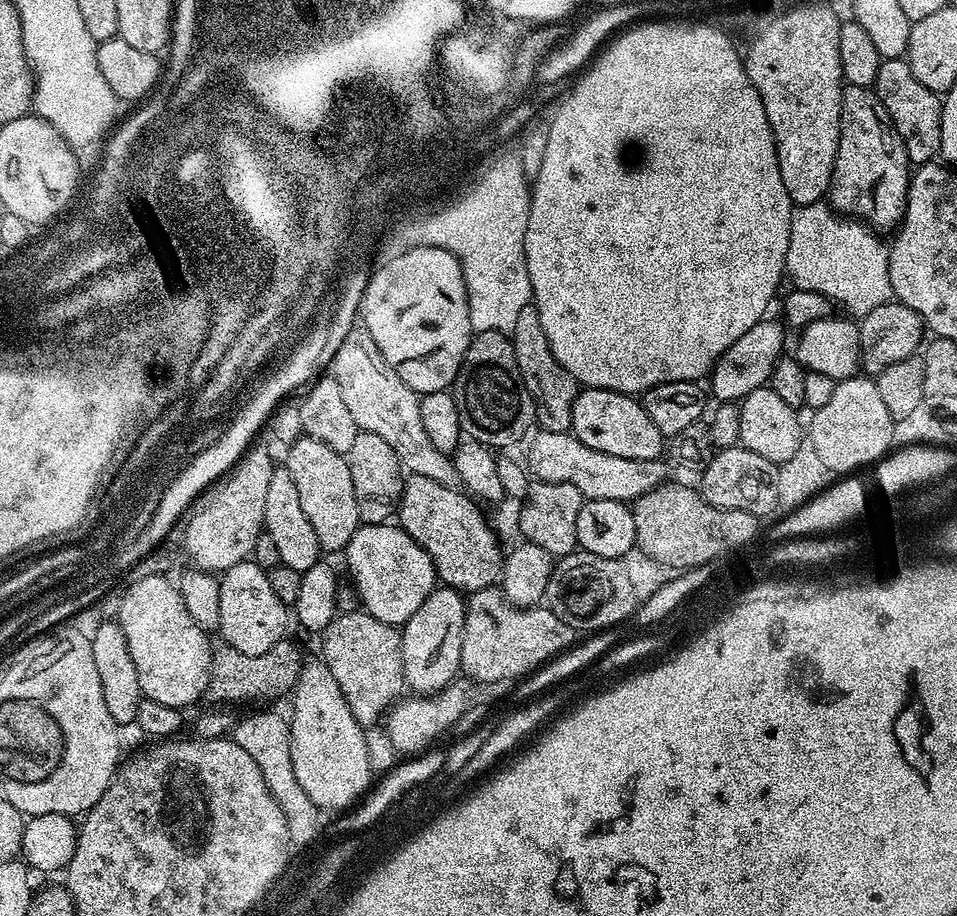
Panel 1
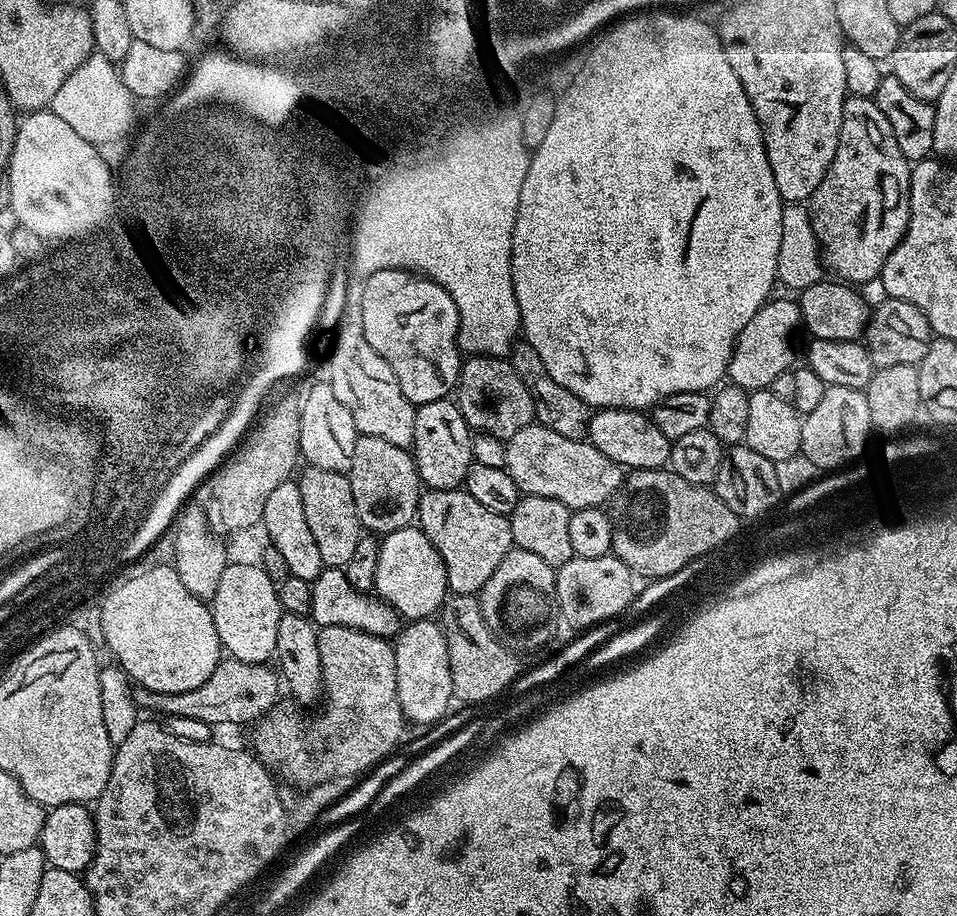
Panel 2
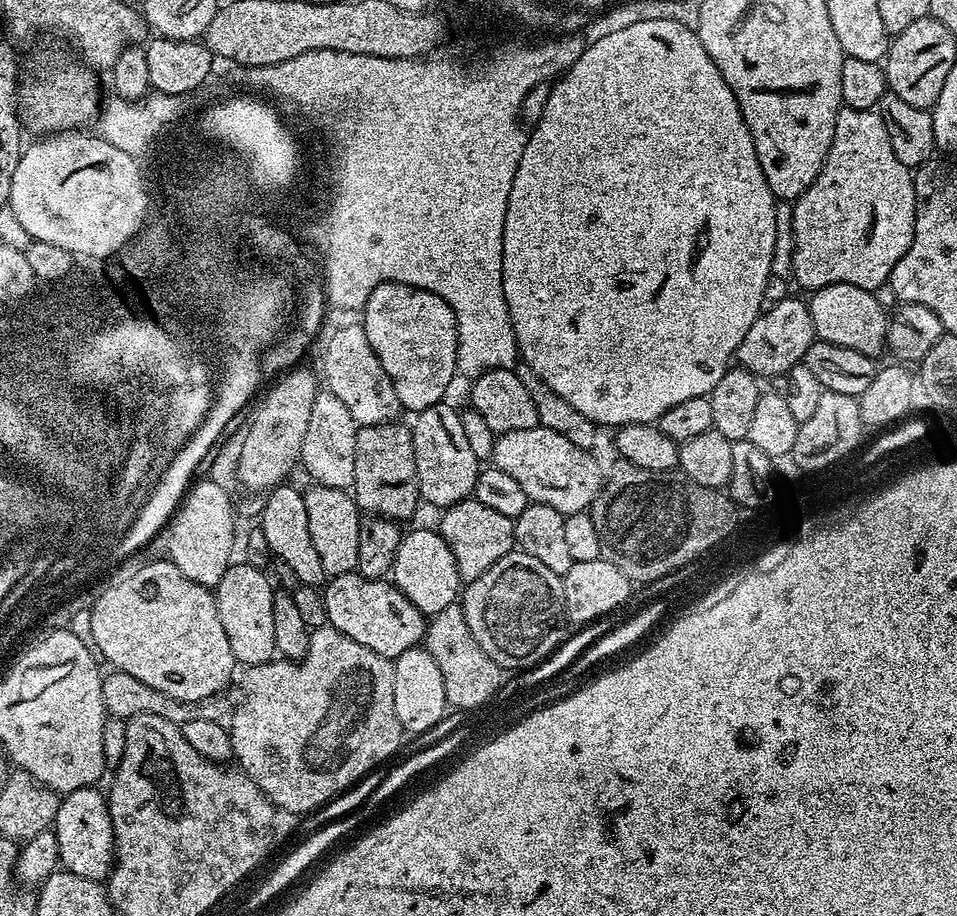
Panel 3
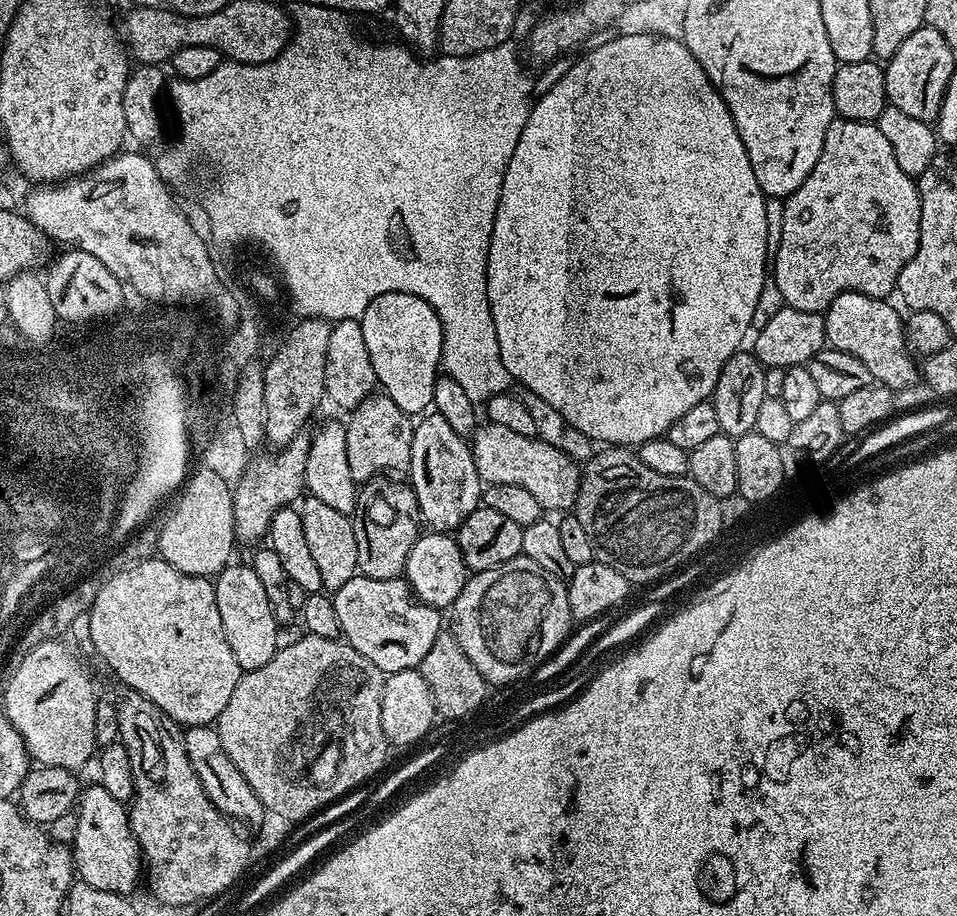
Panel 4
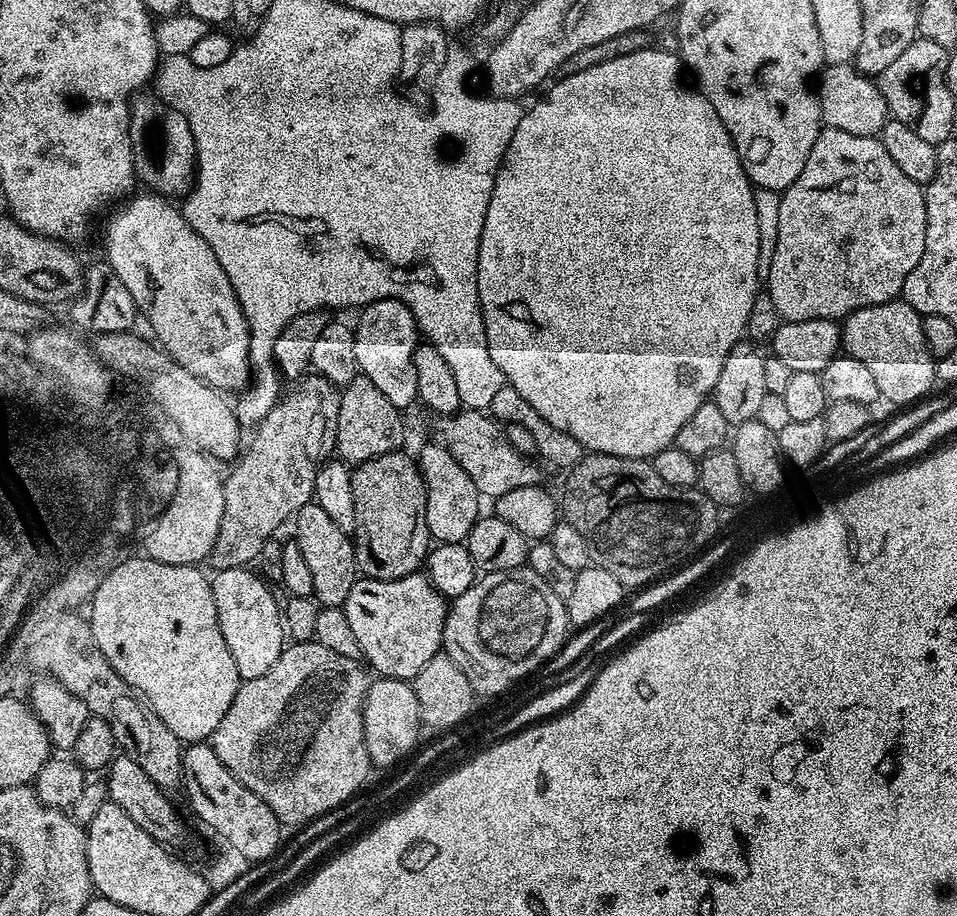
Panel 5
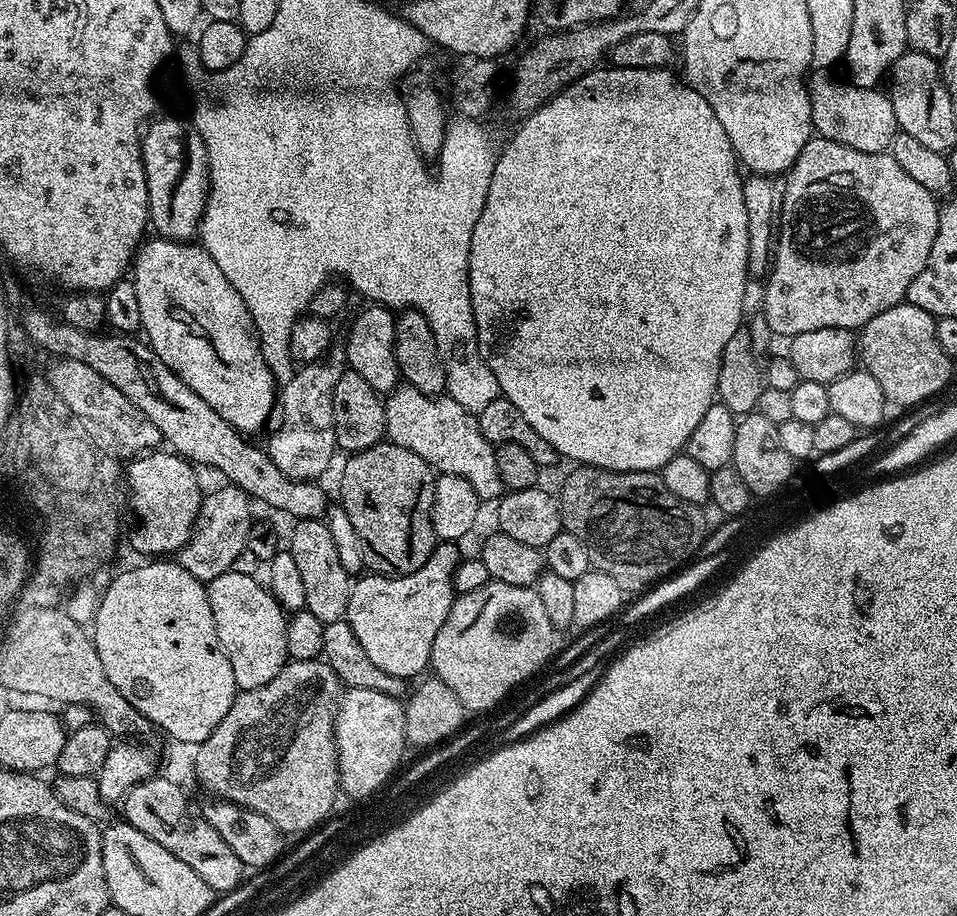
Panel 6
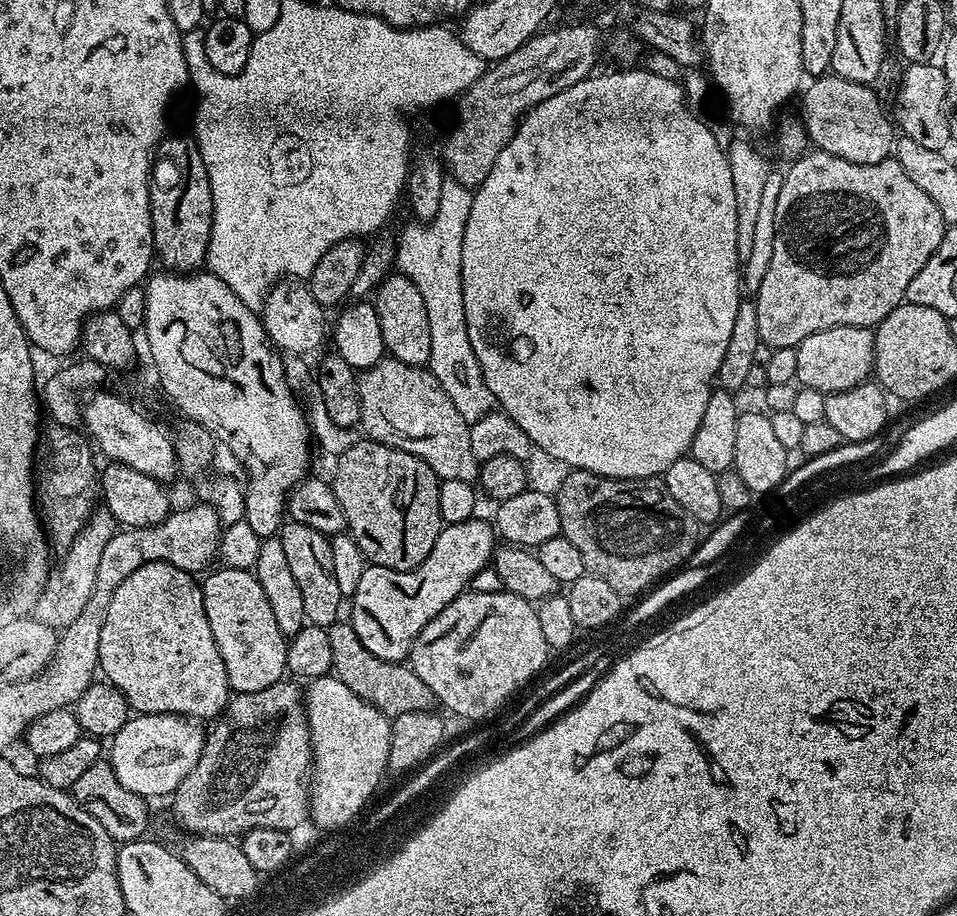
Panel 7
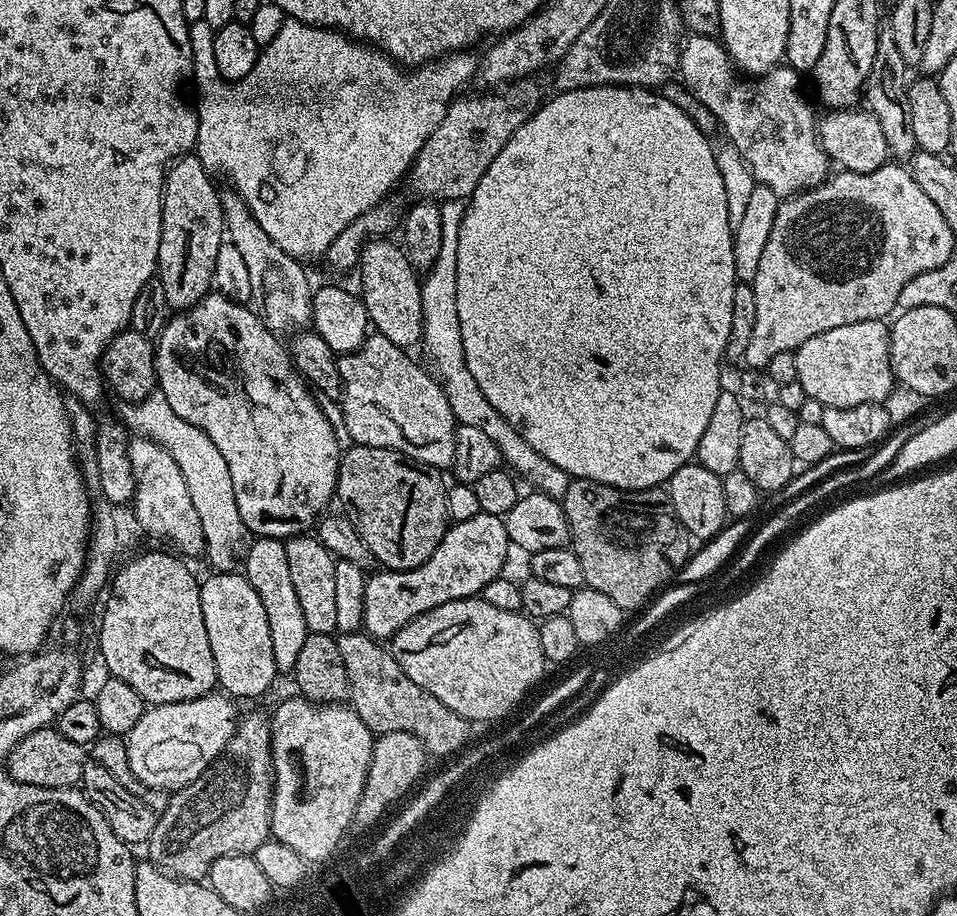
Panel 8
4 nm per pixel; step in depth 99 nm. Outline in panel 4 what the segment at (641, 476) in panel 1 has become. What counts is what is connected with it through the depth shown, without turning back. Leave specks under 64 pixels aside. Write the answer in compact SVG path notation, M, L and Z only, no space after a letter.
M484 422L471 433L470 447L474 466L485 485L522 486L530 490L530 494L534 494L546 510L568 510L575 505L582 468L577 461L562 454L558 446L550 446L550 442L539 438L523 436L507 426Z

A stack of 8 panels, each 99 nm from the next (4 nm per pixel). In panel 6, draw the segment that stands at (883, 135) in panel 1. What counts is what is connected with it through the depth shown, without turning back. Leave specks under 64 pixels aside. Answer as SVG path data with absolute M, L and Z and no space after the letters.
M813 135L788 169L785 194L778 202L778 231L764 288L764 320L769 330L785 338L823 328L859 330L874 314L905 303L910 282L922 274L930 258L939 221L937 197L914 182L891 154L862 154Z

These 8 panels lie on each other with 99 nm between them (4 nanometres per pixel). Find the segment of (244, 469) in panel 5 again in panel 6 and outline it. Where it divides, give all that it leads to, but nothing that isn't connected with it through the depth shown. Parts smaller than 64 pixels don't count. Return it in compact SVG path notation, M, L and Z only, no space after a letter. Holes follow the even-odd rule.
M335 333L328 351L315 362L297 367L283 381L270 417L276 427L266 443L266 451L284 473L295 480L316 480L328 468L332 455L337 455L336 423L332 391L347 369L347 337ZM223 486L217 492L212 492L203 497L200 501L200 512L196 516L196 522L192 525L192 536L186 541L183 548L178 553L178 562L190 574L194 574L194 578L202 581L213 580L218 578L218 574L226 574L233 571L237 567L236 559L248 548L248 531L252 529L254 517L248 509L250 497L248 493L241 488L235 486Z

